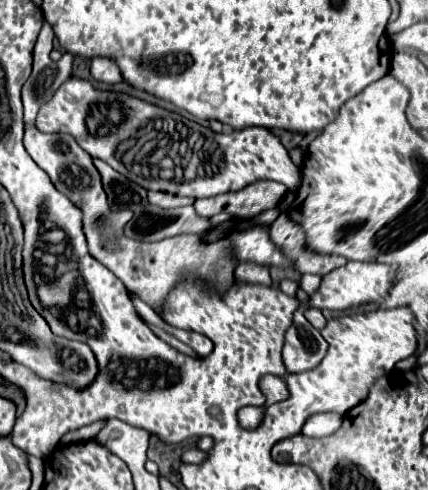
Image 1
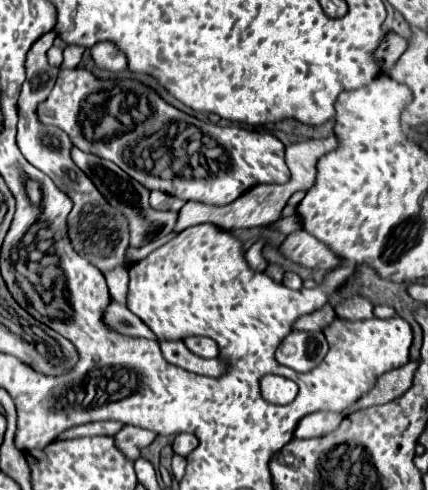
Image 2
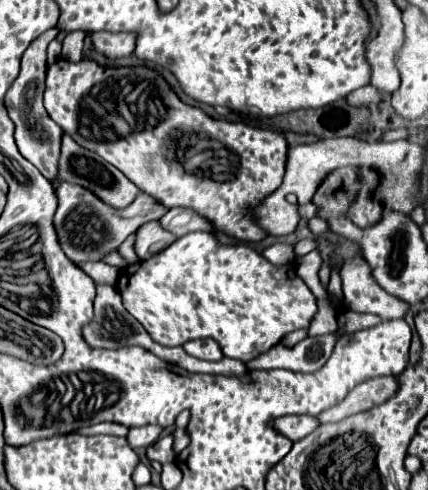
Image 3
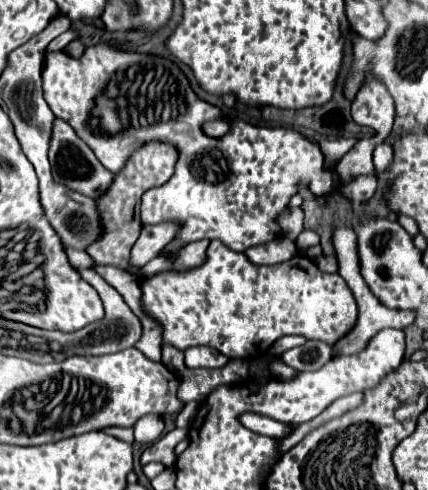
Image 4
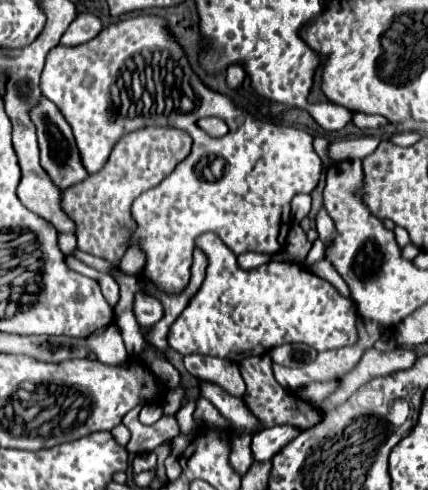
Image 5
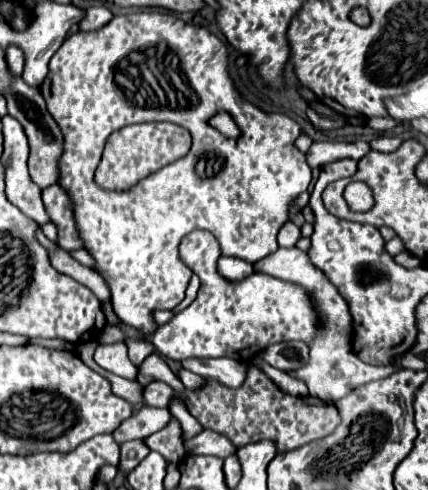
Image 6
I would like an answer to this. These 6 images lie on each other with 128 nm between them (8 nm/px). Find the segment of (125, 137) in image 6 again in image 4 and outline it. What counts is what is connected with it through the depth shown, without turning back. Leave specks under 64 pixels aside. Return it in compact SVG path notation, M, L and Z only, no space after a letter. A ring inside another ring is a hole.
M150 142L142 146L136 154L132 154L132 160L128 160L124 172L116 174L116 180L110 188L110 192L104 194L104 198L98 200L98 208L104 214L104 236L88 246L88 254L94 258L96 264L104 266L116 266L126 270L128 274L136 276L138 270L130 266L130 248L136 242L142 222L140 222L140 196L144 190L152 186L162 186L172 174L176 164L176 150L170 144L164 142Z

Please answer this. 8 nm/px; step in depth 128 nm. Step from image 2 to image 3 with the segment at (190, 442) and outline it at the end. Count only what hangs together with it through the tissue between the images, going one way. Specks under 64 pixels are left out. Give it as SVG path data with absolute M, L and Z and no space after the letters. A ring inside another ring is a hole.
M176 428L172 434L174 434L174 452L180 454L190 444L190 436L182 428Z

